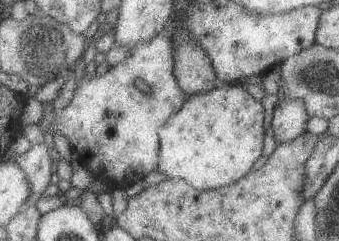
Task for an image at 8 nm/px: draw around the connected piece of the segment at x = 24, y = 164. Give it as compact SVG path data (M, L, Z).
M34 144L28 152L17 157L19 165L28 173L32 183L32 195L25 203L25 208L37 206L37 201L44 197L45 191L51 187L53 179L53 155L49 147Z

